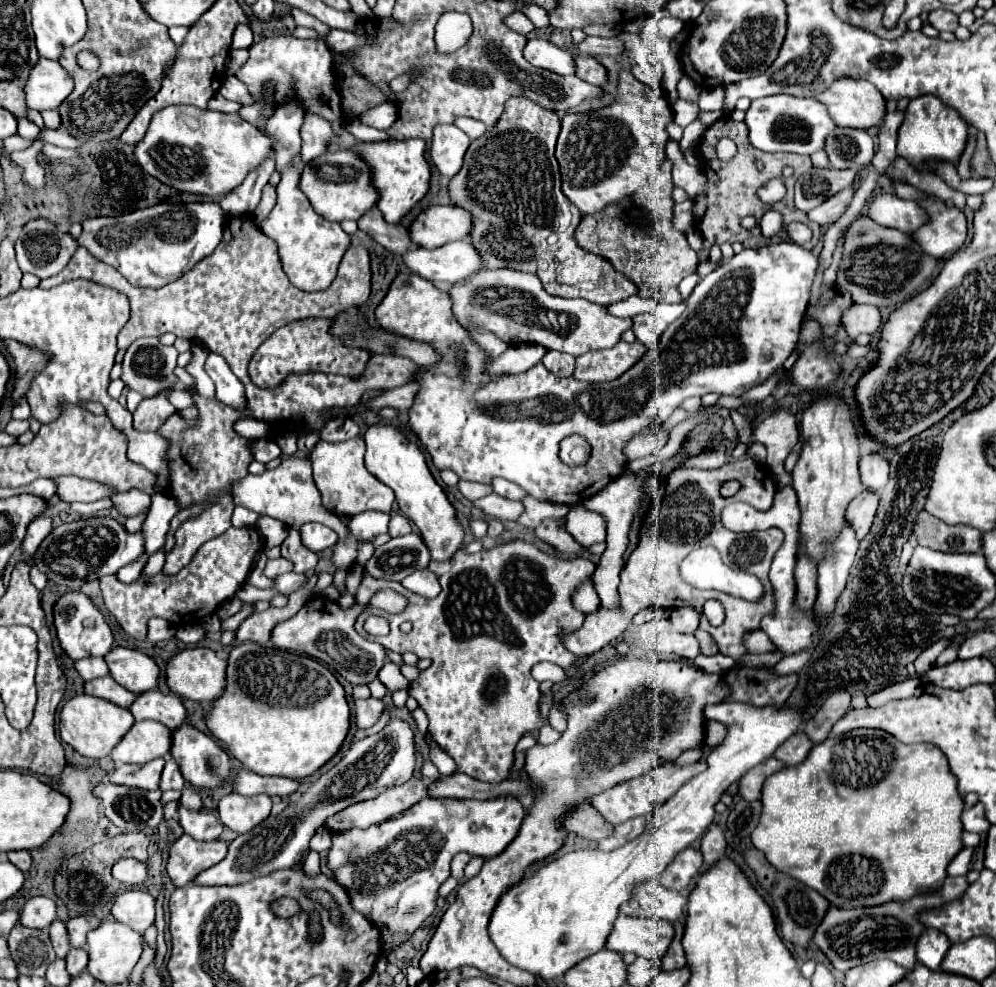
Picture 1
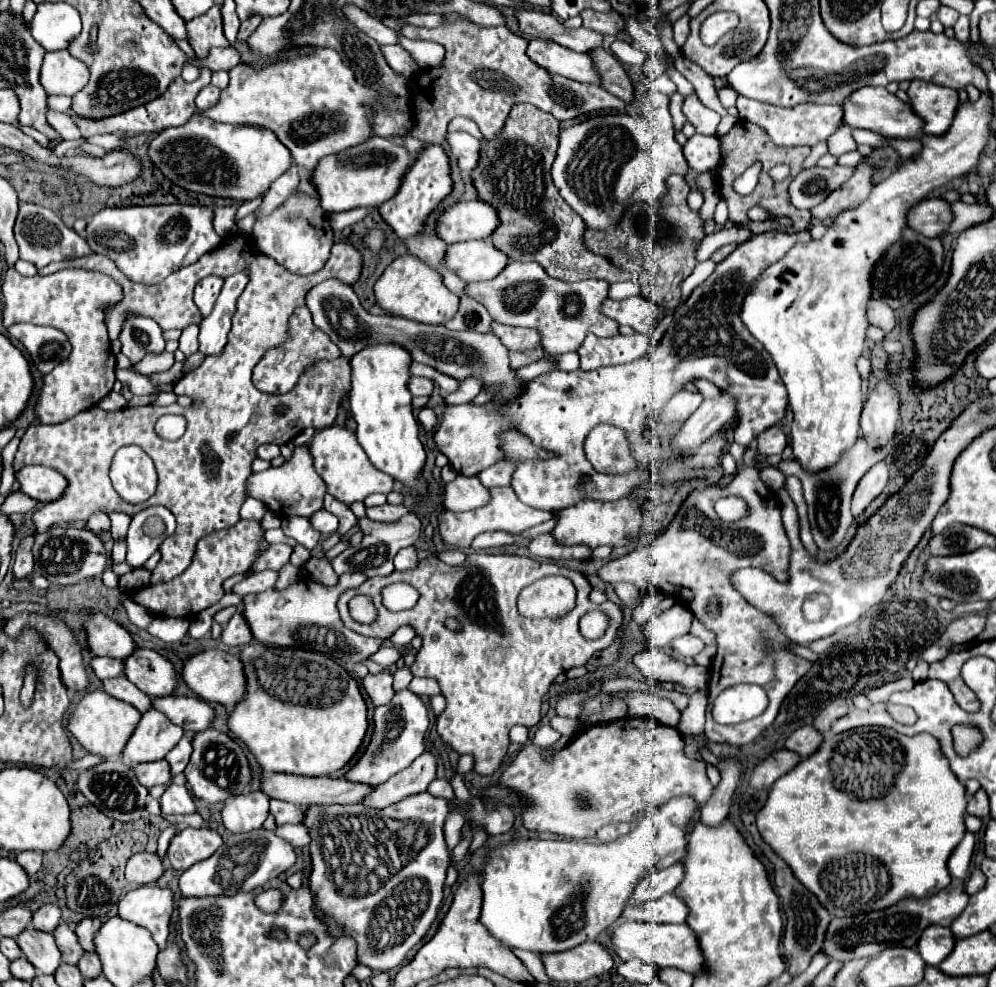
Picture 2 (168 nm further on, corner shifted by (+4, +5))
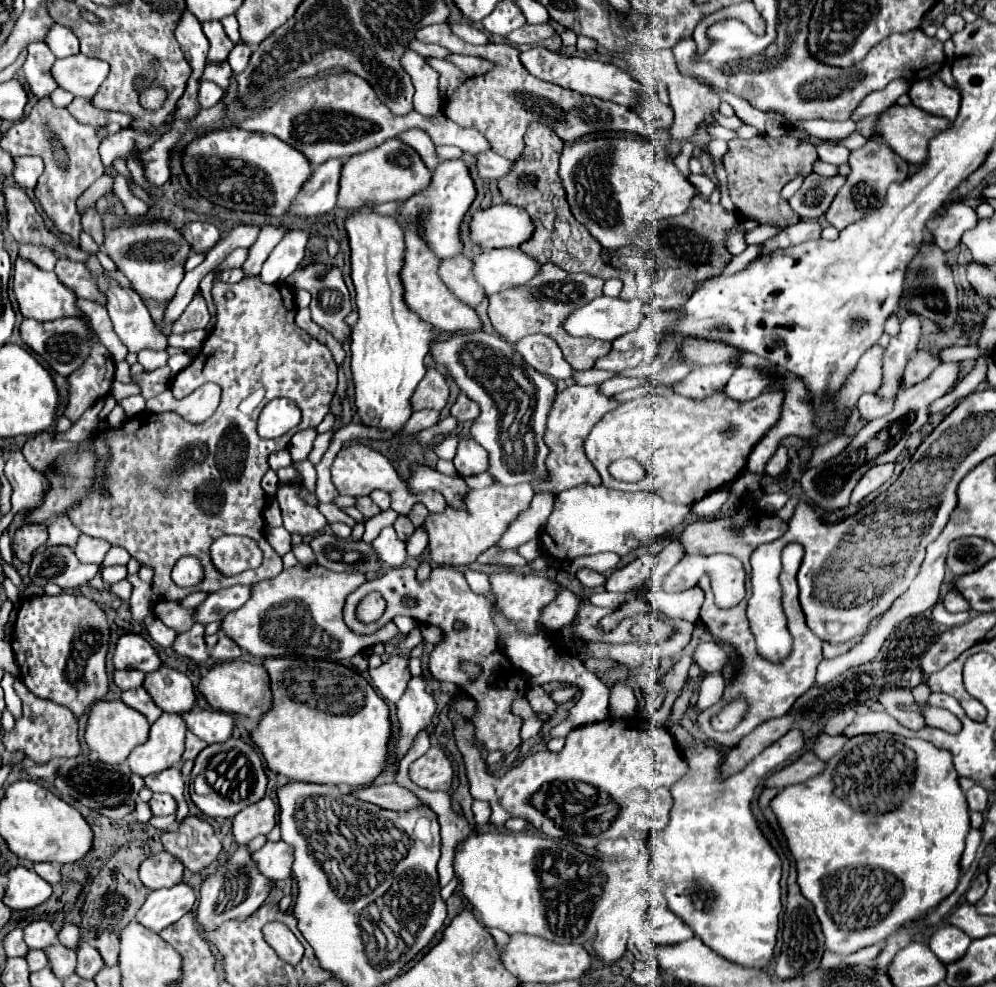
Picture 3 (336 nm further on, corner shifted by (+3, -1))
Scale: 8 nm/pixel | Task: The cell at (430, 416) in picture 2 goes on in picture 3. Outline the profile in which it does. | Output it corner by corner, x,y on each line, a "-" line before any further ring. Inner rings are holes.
386,526
380,536
376,540
370,542
370,546
374,548
374,552
378,554
380,560
384,560
390,566
402,566
406,560
406,544
402,540
398,540
396,532
392,526

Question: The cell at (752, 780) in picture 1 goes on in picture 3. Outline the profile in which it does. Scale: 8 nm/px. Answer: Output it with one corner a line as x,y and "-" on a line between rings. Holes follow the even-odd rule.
804,752
796,762
792,762
790,766
774,772
768,780
766,786
768,788
784,788
788,784
798,784
804,782
812,776
818,776
822,770
826,768
826,762
820,760
814,752

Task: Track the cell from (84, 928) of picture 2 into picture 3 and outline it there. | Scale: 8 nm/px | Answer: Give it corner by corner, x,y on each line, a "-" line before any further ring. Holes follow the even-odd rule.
102,930
98,938
94,940
94,946
100,950
106,966
116,966
118,964
118,952
120,952
120,938
118,932

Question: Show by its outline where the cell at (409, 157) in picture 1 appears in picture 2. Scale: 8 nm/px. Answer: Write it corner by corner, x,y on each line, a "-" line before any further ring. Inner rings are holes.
427,144
417,156
415,162
407,168
403,176
403,184
399,186
397,194
379,206
381,218
395,230
399,238
415,236
421,232
421,226
429,212
437,208
437,204
451,192
451,178
449,178
449,160
439,144

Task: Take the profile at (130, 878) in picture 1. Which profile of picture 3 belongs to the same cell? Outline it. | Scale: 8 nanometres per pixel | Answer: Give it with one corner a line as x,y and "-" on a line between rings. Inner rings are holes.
170,852
152,854
140,866
140,880
150,890
170,888
174,884
180,884
182,882
182,874
184,874
182,862
176,856
172,856

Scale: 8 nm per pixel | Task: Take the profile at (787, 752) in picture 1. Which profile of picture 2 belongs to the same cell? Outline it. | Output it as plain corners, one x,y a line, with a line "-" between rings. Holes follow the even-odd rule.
803,726
789,734
789,738
785,740
785,748
791,752
797,752
801,758
807,758
819,748
821,740
823,736
819,730
815,730
813,726

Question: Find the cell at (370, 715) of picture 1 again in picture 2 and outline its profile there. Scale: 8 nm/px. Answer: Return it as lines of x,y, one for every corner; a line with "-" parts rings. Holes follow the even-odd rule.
387,670
381,672
381,674
377,674
377,676
367,674
365,680
361,682
361,686
363,686
365,694
369,696
369,700
373,702
373,706
383,706
383,704
391,702
393,694
395,694
393,688
391,688
391,684
393,684
393,676

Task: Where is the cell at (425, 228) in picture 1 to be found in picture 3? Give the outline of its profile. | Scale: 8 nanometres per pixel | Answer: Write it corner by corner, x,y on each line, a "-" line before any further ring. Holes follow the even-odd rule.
498,204
488,210
478,210
470,222
470,232
472,240
484,250
516,248
532,238
534,226
524,208

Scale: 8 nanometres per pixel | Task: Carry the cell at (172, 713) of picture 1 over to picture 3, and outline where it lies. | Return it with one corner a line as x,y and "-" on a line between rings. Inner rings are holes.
194,708
188,714
182,714
182,718
186,720
186,726
206,744
226,742
232,736
234,718
226,712

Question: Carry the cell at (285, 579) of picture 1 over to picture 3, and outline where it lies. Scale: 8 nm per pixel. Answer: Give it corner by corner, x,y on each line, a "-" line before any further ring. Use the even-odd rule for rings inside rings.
232,586
208,594
208,598
194,608
192,620
198,624
210,624
224,618
224,614
240,608
250,598
250,586

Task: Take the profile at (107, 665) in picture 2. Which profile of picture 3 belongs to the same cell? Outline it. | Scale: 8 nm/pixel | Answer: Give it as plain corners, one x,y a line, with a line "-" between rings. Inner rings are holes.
116,670
114,672
114,682
116,686
120,686
122,690
132,690
144,684
144,672
138,670

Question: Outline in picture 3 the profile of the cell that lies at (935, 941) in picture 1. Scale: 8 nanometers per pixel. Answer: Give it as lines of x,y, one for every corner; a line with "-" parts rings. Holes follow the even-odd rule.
946,926
946,928
938,928
932,938
930,938
930,950
944,962
944,964
950,964
950,962
956,962
960,960
968,946
970,946
972,938
968,938
968,934
964,934
960,928
956,926

